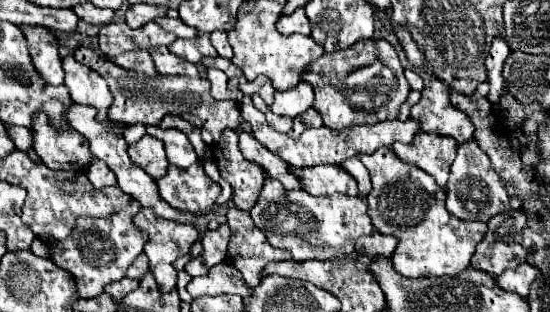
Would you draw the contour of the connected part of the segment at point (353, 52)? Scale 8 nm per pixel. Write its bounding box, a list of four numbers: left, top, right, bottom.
[304,39,410,131]

